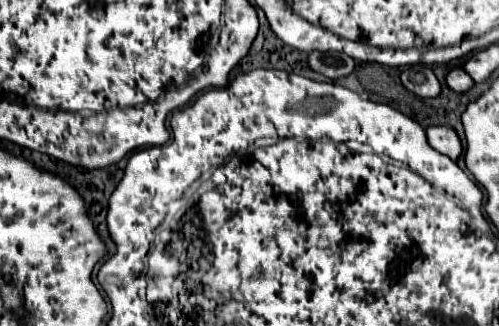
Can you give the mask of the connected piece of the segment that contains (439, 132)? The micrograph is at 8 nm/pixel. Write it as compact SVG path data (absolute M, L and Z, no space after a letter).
M445 126L427 128L427 140L437 152L449 156L451 160L457 160L461 156L461 152L463 152L461 140L455 134L455 130L451 130L451 128L445 128Z

